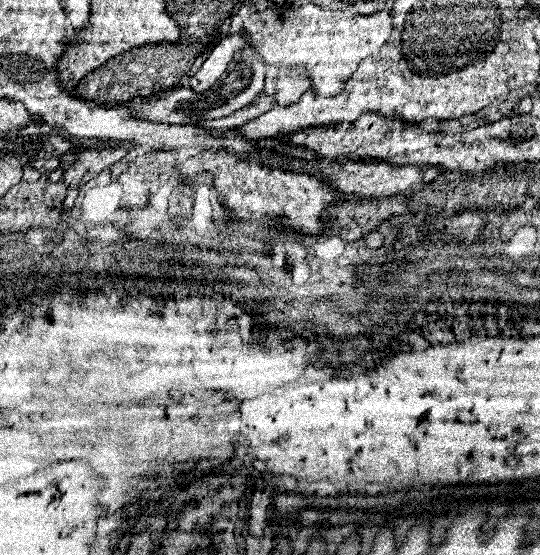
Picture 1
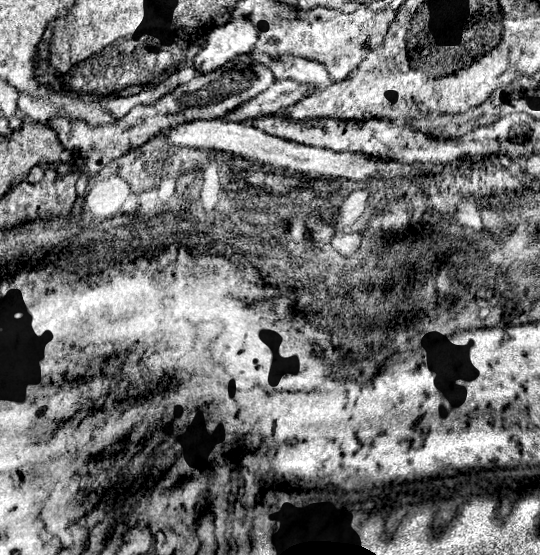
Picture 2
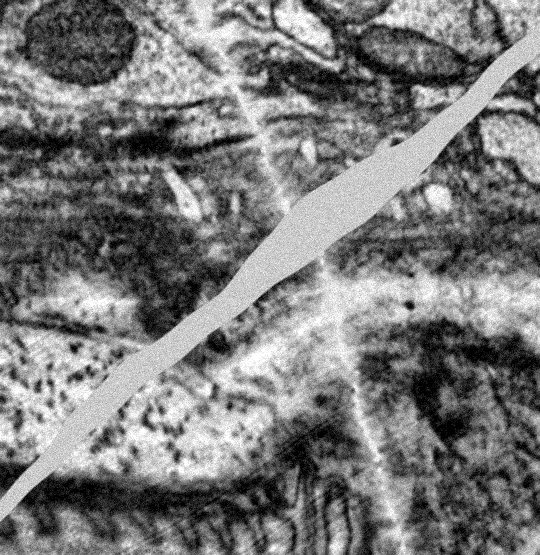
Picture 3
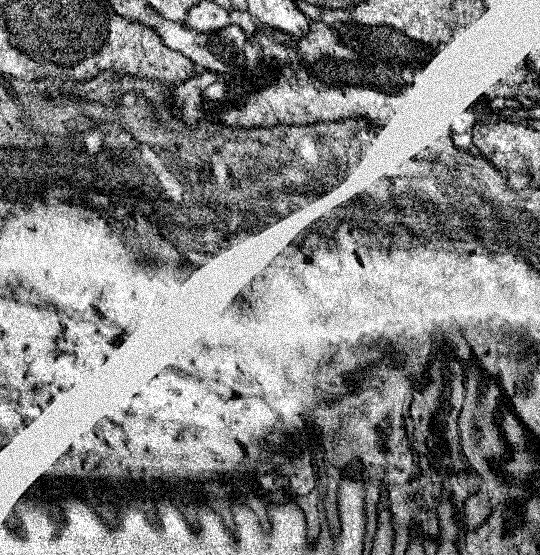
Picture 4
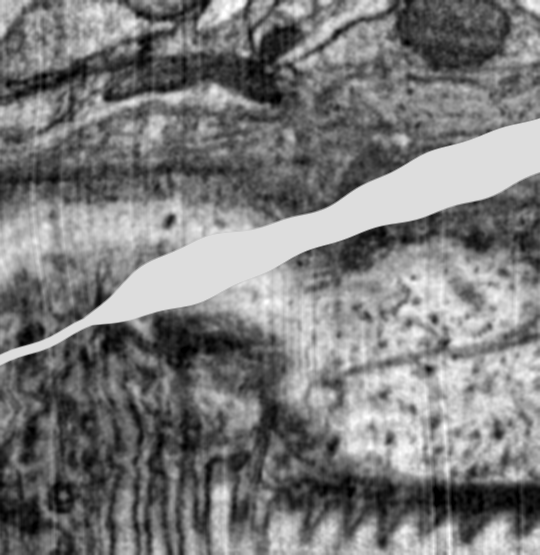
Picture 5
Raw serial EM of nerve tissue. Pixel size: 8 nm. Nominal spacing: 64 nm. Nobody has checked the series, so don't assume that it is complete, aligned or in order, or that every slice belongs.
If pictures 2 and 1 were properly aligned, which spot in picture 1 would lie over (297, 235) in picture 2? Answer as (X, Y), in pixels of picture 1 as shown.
(278, 241)

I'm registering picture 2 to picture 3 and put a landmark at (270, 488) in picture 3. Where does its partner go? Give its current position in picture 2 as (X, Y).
(273, 477)

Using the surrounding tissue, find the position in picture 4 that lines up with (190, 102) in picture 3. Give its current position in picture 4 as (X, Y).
(167, 85)

